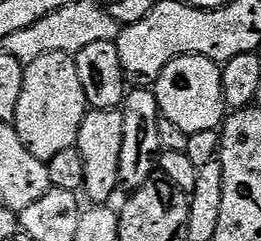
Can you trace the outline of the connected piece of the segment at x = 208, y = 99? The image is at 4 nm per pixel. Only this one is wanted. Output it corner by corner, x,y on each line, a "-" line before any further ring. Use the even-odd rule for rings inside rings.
198,54
171,60
171,64
167,64
167,68
163,68
163,72
157,77
152,92
157,97
161,116
183,128
187,135
217,130
227,117
221,66

